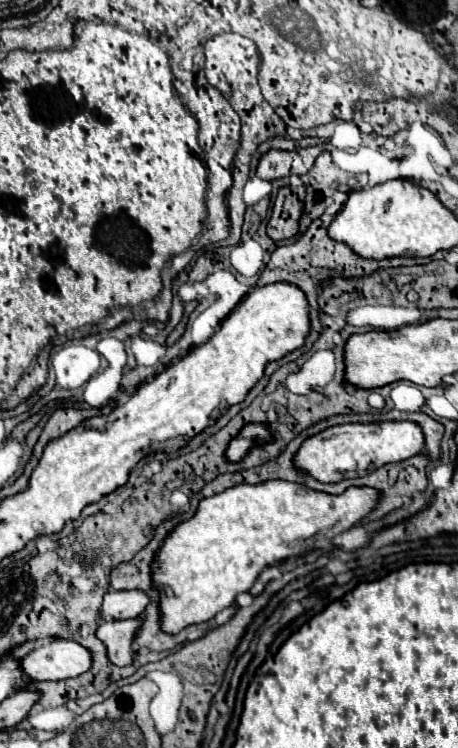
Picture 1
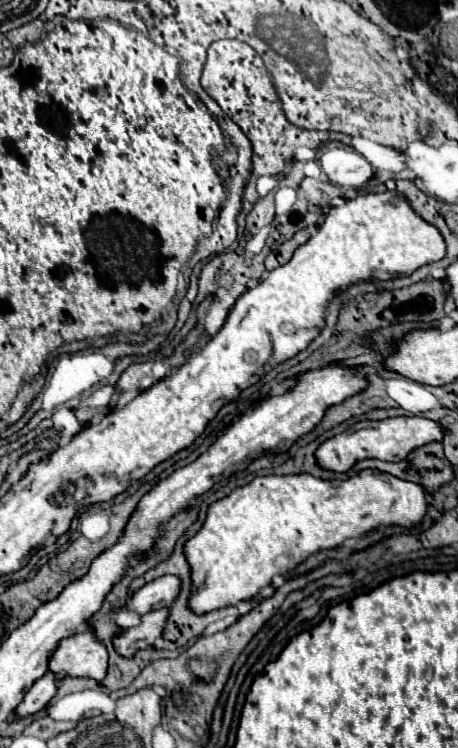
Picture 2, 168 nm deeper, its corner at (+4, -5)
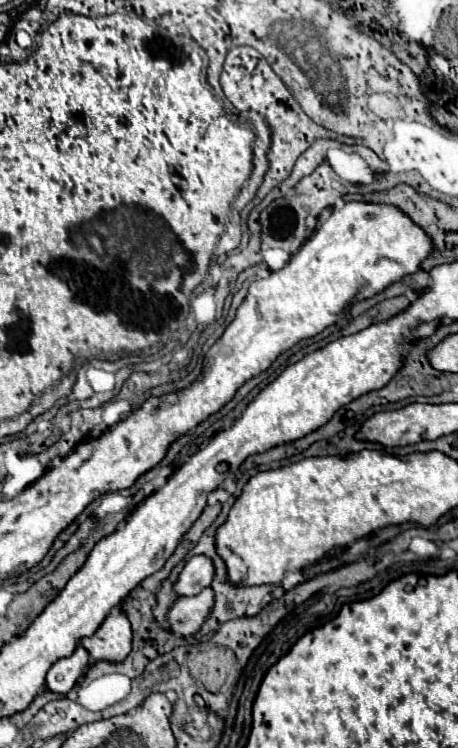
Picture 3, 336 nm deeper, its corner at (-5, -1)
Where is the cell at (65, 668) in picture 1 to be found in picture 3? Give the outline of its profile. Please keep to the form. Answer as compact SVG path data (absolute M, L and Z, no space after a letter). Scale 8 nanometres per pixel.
M115 609L91 637L83 637L81 645L95 661L123 661L123 657L131 651L131 639L133 631L127 615Z

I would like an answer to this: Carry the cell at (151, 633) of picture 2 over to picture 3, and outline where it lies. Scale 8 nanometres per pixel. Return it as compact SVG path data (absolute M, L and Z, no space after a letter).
M207 587L193 597L177 597L175 605L169 611L171 633L181 633L185 637L195 635L203 623L209 619L209 613L215 605L213 589Z

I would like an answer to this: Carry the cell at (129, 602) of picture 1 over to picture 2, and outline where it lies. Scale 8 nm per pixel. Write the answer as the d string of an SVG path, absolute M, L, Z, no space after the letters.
M164 575L134 591L122 609L144 615L144 613L168 607L174 601L174 597L178 597L178 591L180 591L178 577Z

